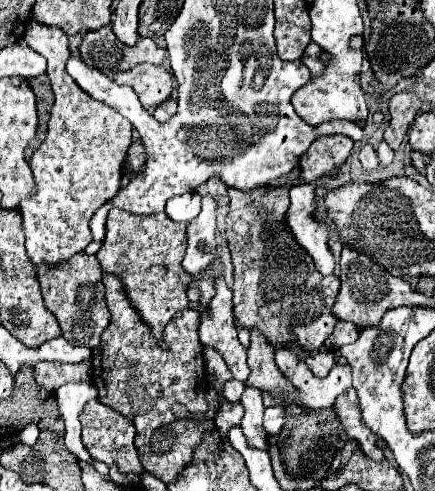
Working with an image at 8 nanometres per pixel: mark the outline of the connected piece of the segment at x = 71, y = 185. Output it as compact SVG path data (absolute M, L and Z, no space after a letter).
M32 21L24 31L24 41L46 57L48 77L56 95L46 139L30 159L36 191L26 197L20 207L28 257L40 267L42 261L46 265L58 265L58 261L66 261L74 253L84 251L92 241L92 215L120 189L122 165L132 143L132 125L106 103L84 95L76 81L66 73L62 57L70 57L68 37L58 27Z

